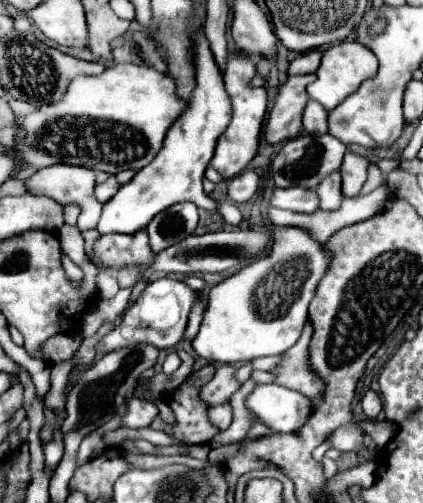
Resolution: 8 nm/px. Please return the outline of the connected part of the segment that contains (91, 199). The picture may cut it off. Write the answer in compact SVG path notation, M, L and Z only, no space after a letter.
M56 163L56 165L44 167L28 179L28 191L32 195L52 197L60 205L68 205L68 203L80 205L82 213L80 213L77 221L77 227L80 231L94 229L98 225L98 219L102 213L102 203L94 197L94 185L96 185L96 171L90 171L88 167L74 167L68 163Z

